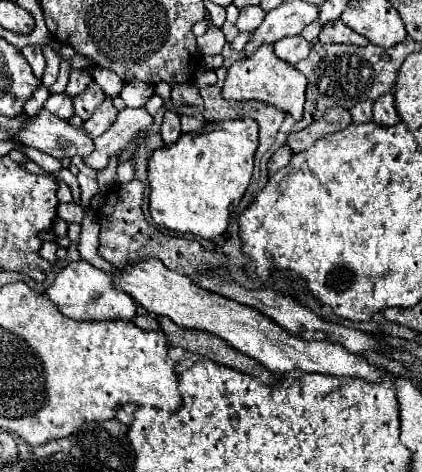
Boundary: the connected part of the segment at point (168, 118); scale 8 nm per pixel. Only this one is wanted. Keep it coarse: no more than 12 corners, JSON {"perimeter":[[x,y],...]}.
{"perimeter":[[172,111],[164,113],[160,135],[166,145],[180,137],[180,117]]}

